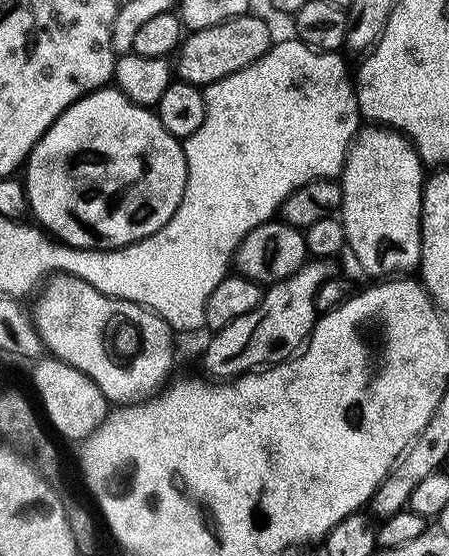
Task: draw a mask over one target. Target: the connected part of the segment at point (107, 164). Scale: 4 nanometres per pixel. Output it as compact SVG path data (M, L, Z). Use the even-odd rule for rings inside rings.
M104 88L85 95L77 104L73 104L73 108L66 110L57 119L53 128L49 128L49 132L45 132L43 139L35 145L35 151L25 163L26 170L25 185L31 214L36 218L34 221L52 238L65 246L82 250L124 250L127 246L161 232L161 228L165 228L165 224L169 224L169 220L177 216L177 208L181 208L181 200L187 187L187 152L184 143L170 134L154 109L133 104L133 100L129 100L129 96L125 96L117 88Z

